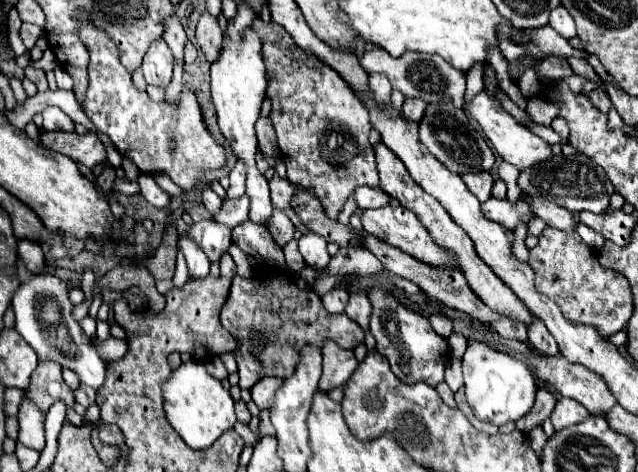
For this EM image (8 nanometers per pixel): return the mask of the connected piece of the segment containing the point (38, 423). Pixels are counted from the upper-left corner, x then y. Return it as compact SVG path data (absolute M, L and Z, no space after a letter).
M24 399L20 413L20 431L18 431L18 443L32 447L36 451L44 449L44 415L34 407L28 399Z

